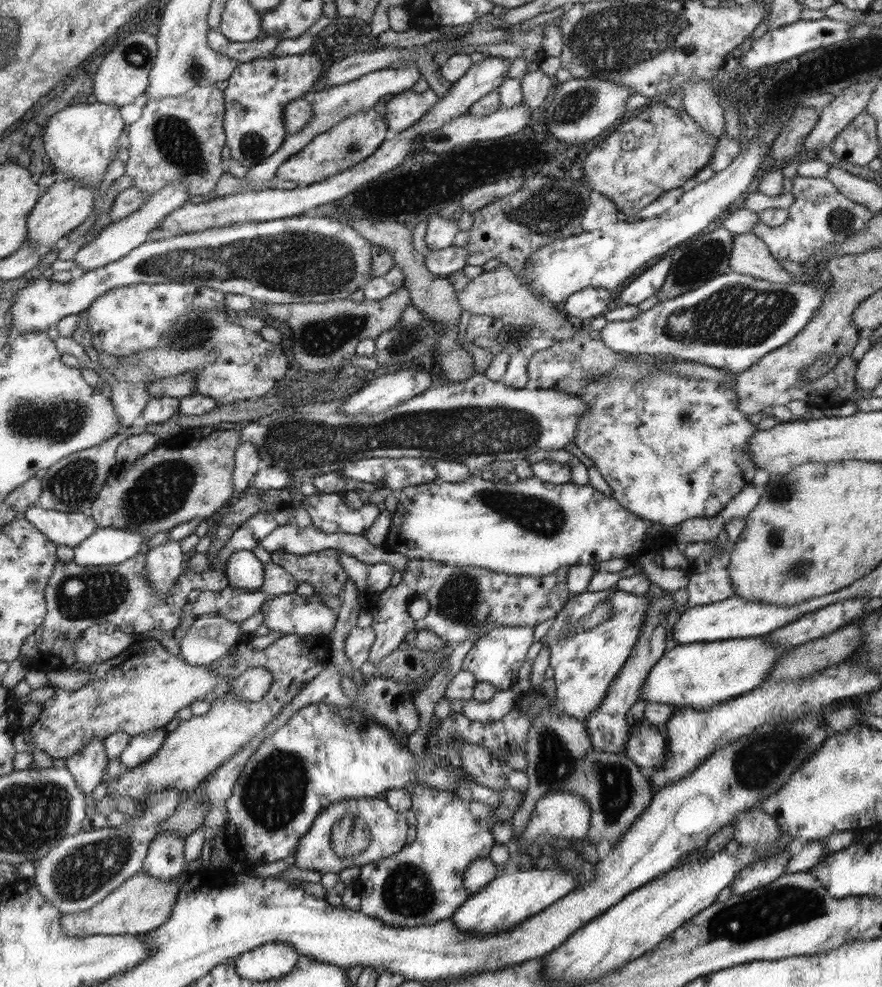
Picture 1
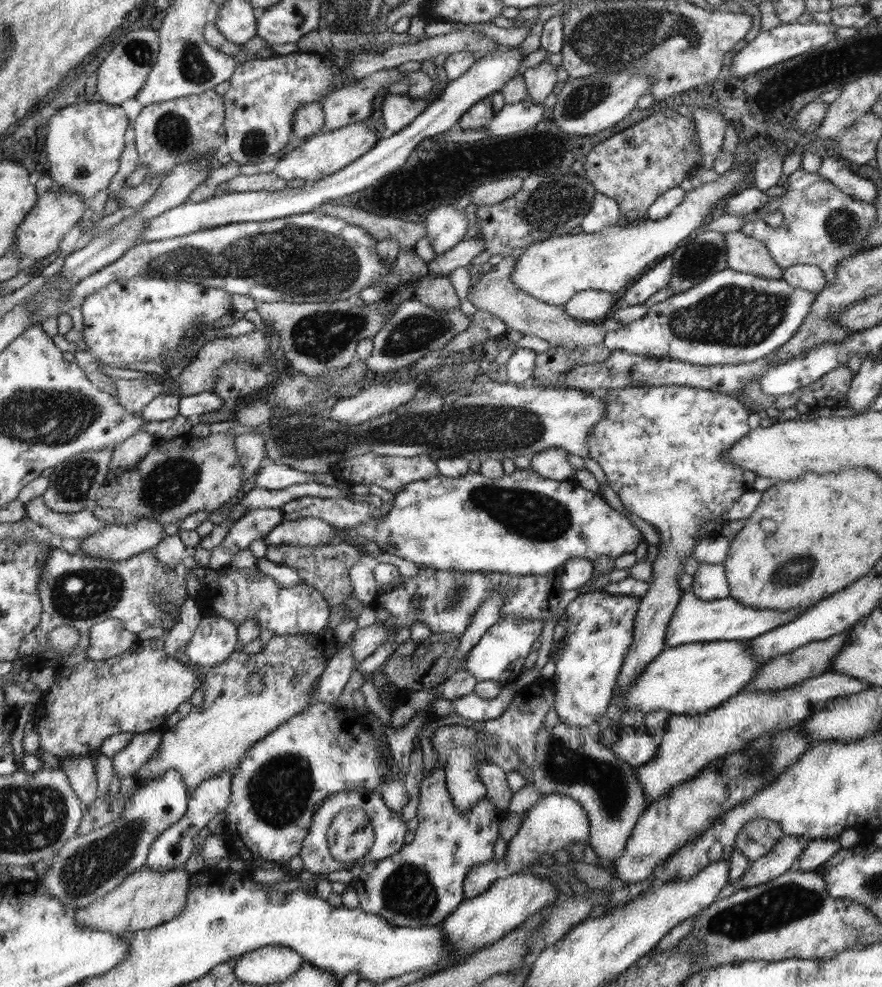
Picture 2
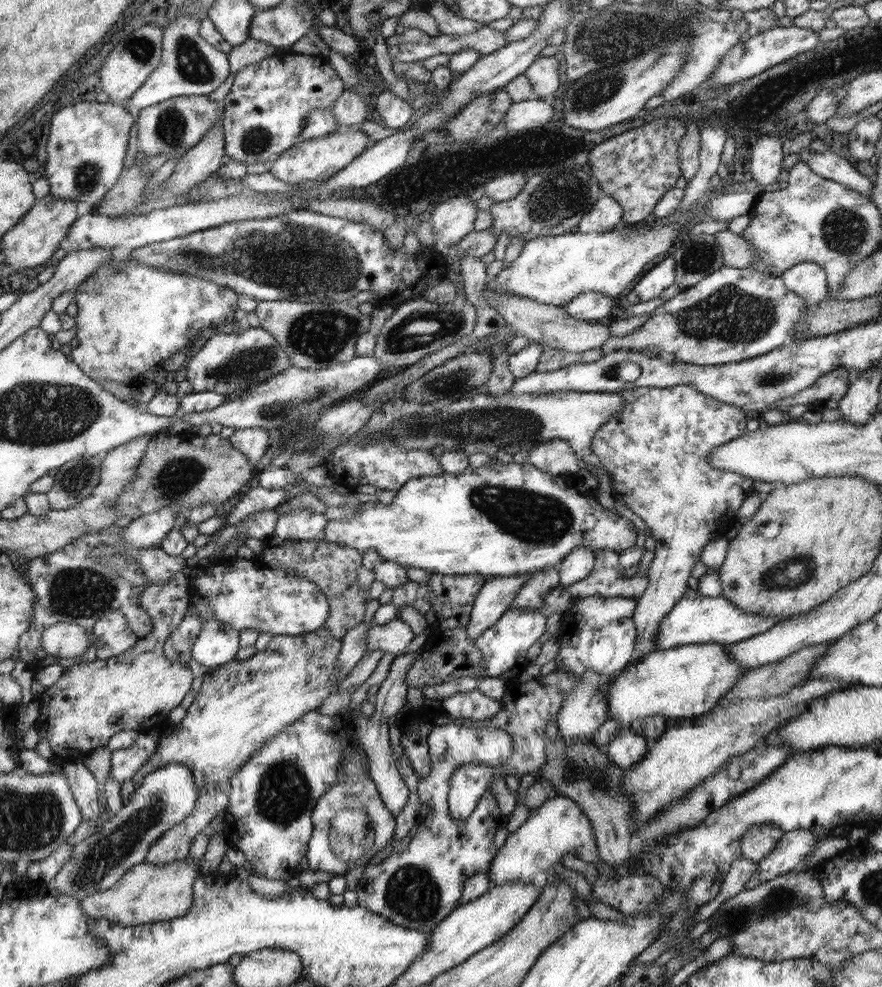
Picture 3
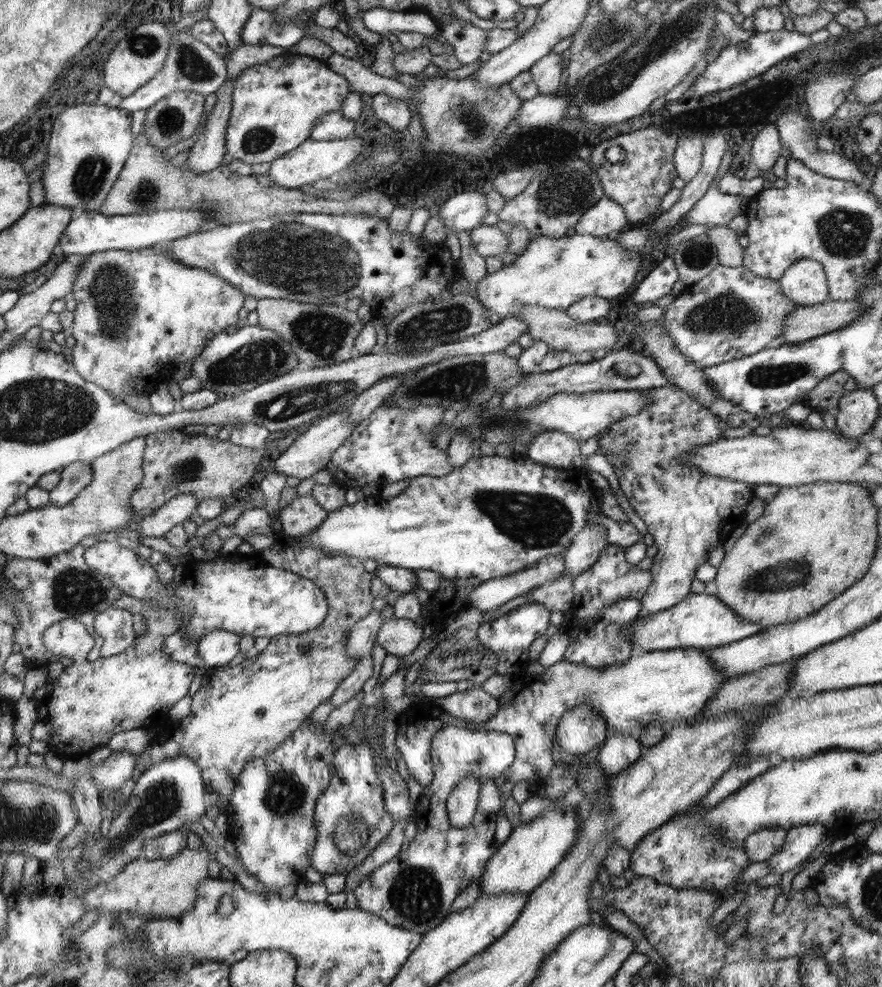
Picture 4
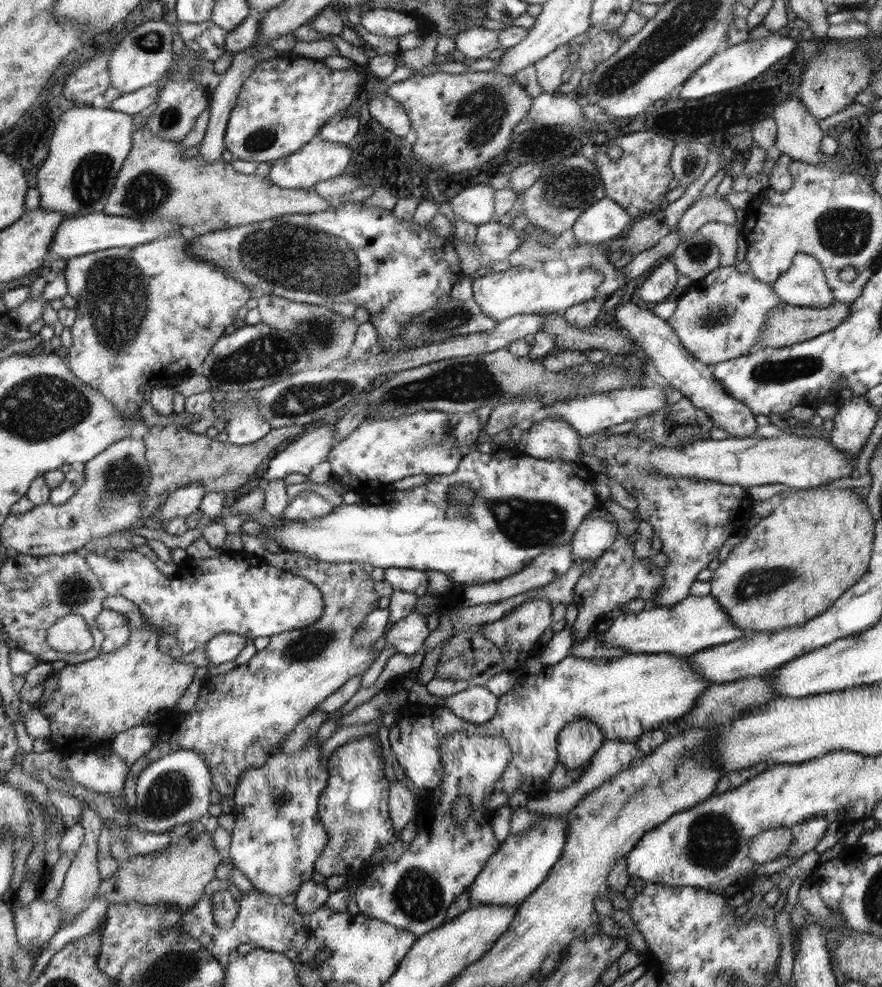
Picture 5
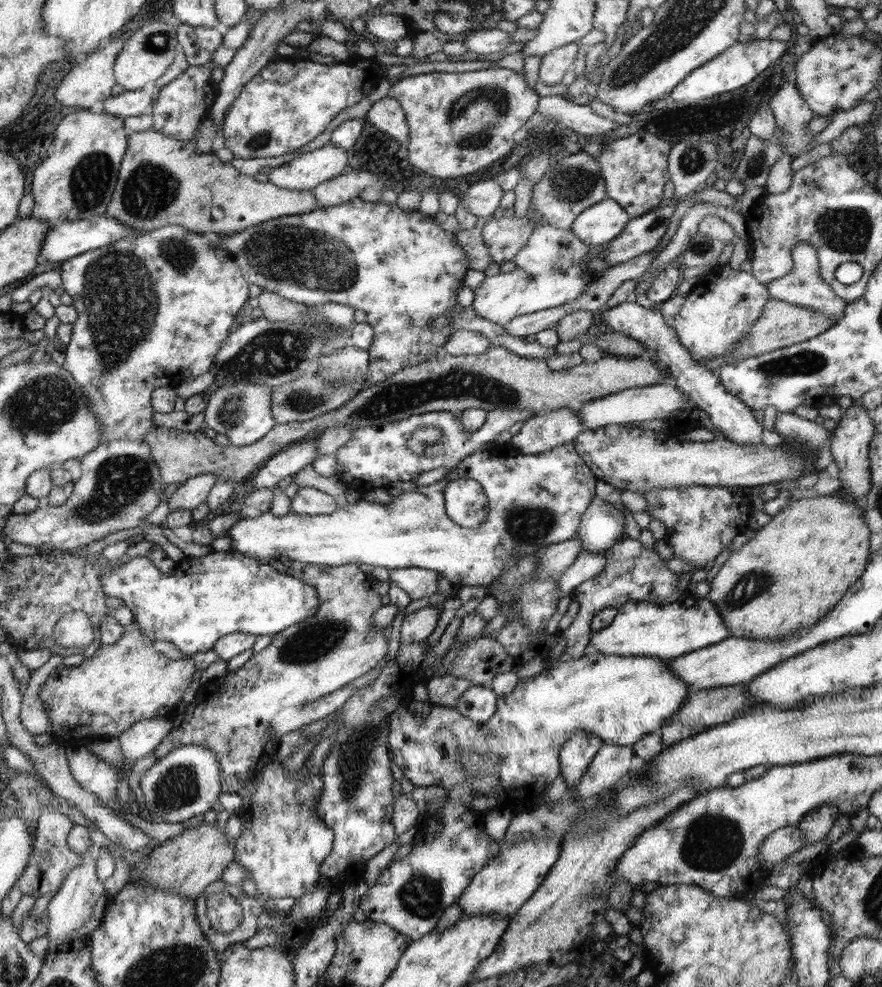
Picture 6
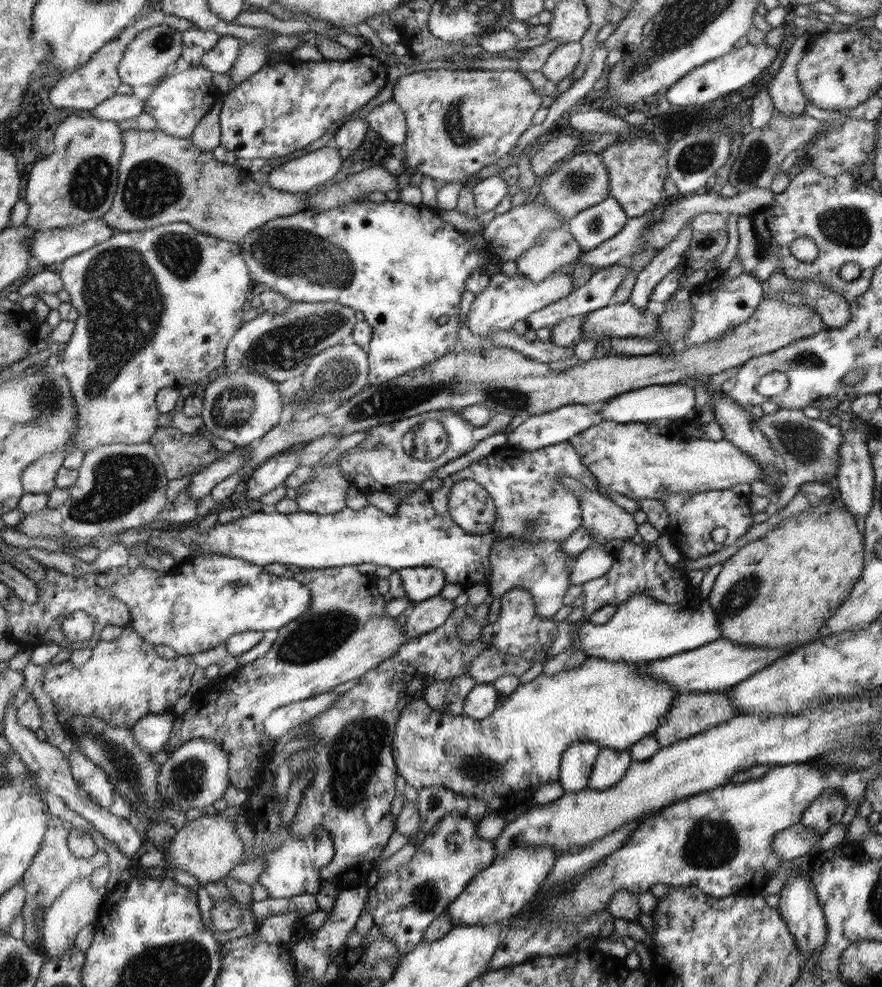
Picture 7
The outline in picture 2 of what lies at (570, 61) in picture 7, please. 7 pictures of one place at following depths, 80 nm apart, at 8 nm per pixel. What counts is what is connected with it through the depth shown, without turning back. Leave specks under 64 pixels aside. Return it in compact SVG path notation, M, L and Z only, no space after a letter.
M543 61L538 66L528 68L524 72L523 78L526 90L528 90L528 101L543 105L556 88L557 70L554 64Z

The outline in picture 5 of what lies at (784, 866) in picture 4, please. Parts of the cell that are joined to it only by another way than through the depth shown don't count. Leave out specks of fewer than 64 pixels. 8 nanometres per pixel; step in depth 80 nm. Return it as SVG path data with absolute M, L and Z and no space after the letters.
M815 816L795 824L791 828L793 841L784 857L799 856L800 858L806 852L815 850L818 842L824 838L824 832L826 832L829 823L829 819L825 816Z

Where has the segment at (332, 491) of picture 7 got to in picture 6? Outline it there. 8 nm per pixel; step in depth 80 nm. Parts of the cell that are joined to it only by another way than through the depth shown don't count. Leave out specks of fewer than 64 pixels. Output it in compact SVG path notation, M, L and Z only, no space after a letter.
M300 487L291 500L291 512L310 516L332 514L339 508L340 501L315 487Z

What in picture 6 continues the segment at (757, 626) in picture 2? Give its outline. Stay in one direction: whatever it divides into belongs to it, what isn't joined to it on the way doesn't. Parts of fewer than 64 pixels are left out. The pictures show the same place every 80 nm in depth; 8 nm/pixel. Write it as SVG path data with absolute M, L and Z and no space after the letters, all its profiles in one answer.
M687 595L666 605L647 601L628 602L618 609L618 614L608 626L591 632L589 650L608 656L671 660L730 637L731 632L724 619L708 598Z

